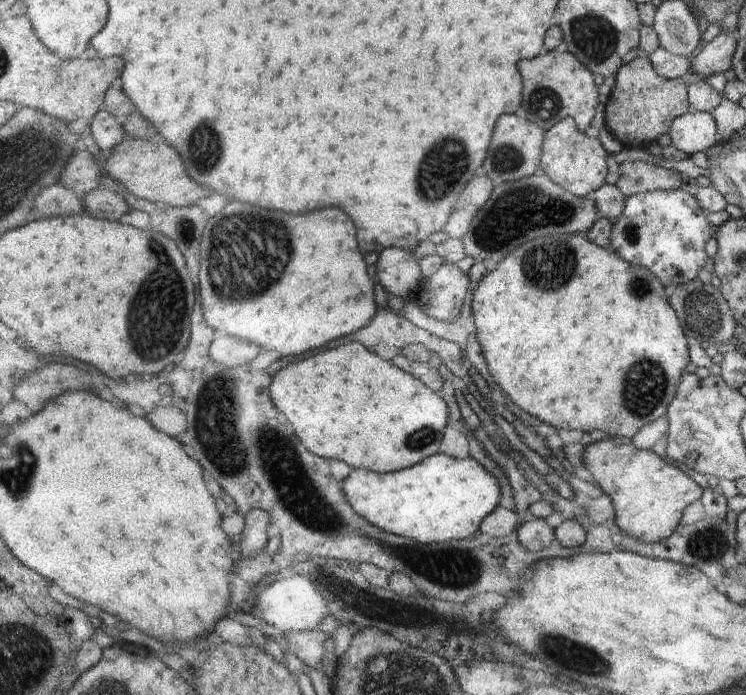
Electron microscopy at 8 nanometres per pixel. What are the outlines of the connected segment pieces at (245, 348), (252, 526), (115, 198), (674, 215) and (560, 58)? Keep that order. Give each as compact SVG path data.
M221 336L211 346L211 358L230 368L255 364L257 362L255 358L259 354L261 354L261 346L233 336Z
M249 510L246 514L246 528L241 536L241 554L245 559L258 558L267 546L267 528L271 526L270 515L265 510Z
M105 188L93 190L89 195L83 196L87 214L99 219L120 220L132 207L125 198Z
M679 189L650 191L625 197L623 207L621 217L612 224L610 251L613 251L624 262L649 270L663 286L667 286L667 291L673 286L697 277L697 270L703 268L707 258L704 245L711 237L709 233L711 230L709 230L705 212L697 205L693 196Z
M561 49L539 56L537 60L519 62L519 70L525 76L525 92L523 92L523 110L519 116L534 123L547 132L559 122L573 118L578 130L587 134L590 126L595 126L595 110L599 110L599 82L595 82L595 74L591 74L572 53Z

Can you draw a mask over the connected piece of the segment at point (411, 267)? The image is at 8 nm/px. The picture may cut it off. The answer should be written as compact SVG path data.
M400 247L387 248L377 264L377 277L387 295L393 294L408 299L423 279L419 259L413 252Z

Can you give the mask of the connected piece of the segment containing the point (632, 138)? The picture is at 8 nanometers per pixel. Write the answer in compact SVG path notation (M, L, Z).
M633 58L614 75L614 86L603 110L606 130L625 148L647 148L652 141L663 142L671 120L687 113L686 86L680 79L665 79L654 72L647 58Z

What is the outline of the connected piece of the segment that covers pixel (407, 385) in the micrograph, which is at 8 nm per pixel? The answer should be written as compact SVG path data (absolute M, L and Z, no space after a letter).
M359 342L319 352L313 358L299 360L279 370L271 384L270 396L278 410L285 412L291 427L295 426L295 435L303 438L302 444L312 454L331 458L331 461L343 460L352 469L368 469L377 473L406 470L438 454L450 418L441 394Z

